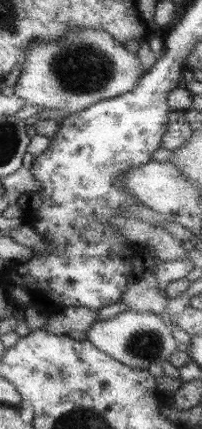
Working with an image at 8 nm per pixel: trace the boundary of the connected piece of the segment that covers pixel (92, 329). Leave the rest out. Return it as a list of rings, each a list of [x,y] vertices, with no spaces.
[[[126,309],[116,317],[94,322],[85,332],[87,340],[94,347],[134,370],[147,370],[151,364],[162,365],[178,349],[168,321],[152,312],[140,313]]]

